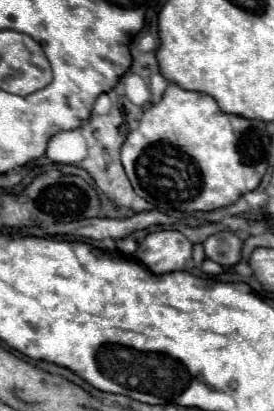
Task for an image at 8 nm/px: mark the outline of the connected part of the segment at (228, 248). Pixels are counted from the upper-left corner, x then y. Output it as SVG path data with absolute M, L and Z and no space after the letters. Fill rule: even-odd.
M221 231L215 233L211 237L205 239L203 249L205 249L205 257L223 265L223 267L233 267L239 257L241 257L241 239L229 231Z

